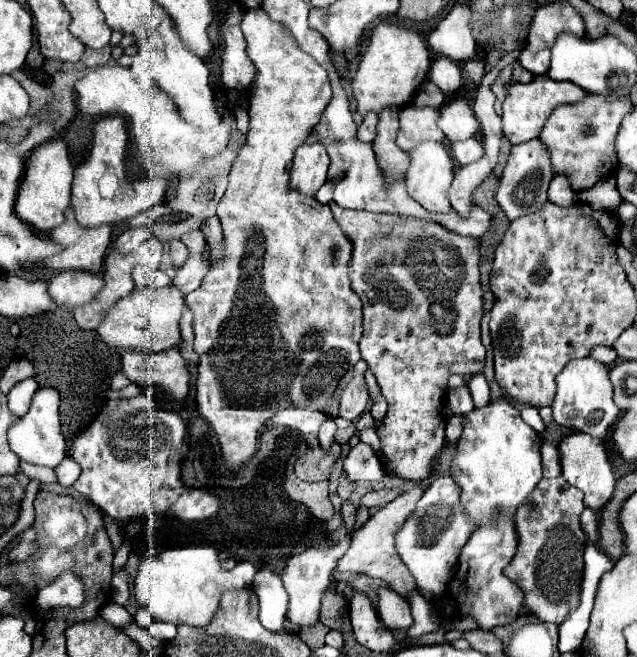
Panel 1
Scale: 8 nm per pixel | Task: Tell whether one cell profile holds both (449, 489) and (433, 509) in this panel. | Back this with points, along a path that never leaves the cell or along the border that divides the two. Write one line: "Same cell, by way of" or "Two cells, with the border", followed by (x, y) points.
Same cell, by way of (436, 508)

